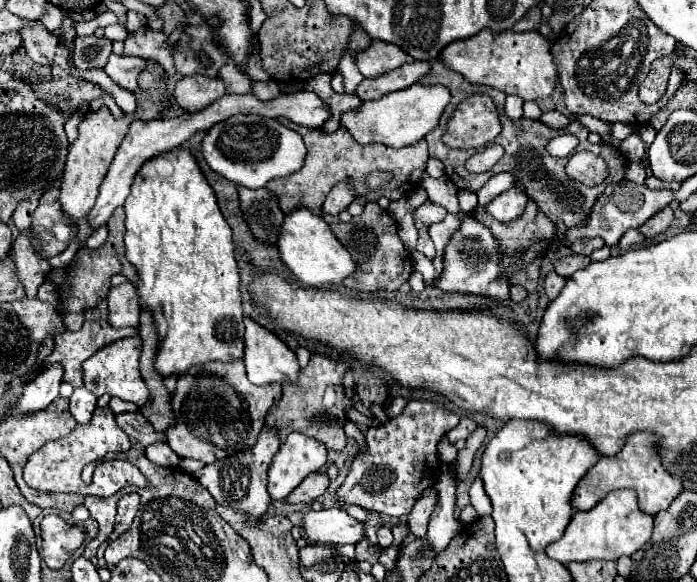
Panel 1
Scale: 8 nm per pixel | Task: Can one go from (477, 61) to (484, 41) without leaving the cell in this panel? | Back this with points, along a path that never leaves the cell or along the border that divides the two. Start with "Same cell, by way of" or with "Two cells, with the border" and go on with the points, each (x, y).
Same cell, by way of (485, 52)

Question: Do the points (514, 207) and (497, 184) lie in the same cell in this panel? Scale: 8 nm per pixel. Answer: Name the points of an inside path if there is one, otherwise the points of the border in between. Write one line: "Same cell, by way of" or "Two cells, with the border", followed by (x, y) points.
Two cells, with the border (481, 207), (482, 205), (487, 205), (500, 193), (516, 185)

